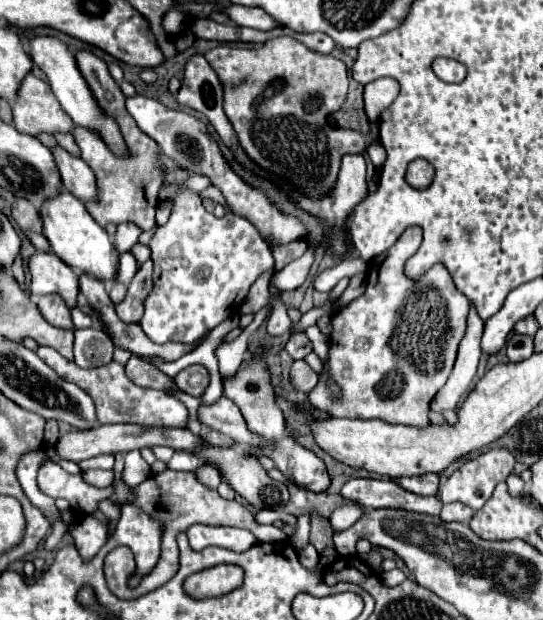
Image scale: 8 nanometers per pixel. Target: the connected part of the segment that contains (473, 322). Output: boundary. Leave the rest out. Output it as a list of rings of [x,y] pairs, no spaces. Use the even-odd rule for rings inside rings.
[[[470,303],[468,327],[466,327],[466,333],[458,345],[458,355],[456,355],[452,375],[448,377],[442,391],[438,391],[438,395],[432,401],[432,409],[436,413],[440,413],[442,409],[456,409],[458,403],[462,401],[462,397],[470,391],[478,361],[482,355],[480,353],[482,329],[484,329],[484,321],[478,317],[474,303]]]

